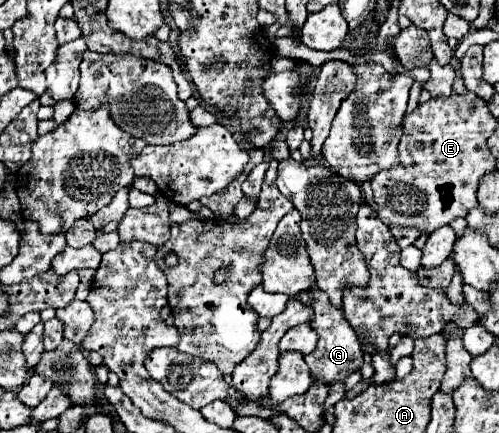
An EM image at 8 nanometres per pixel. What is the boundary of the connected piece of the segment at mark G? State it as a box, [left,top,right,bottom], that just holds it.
[295,285,363,383]

